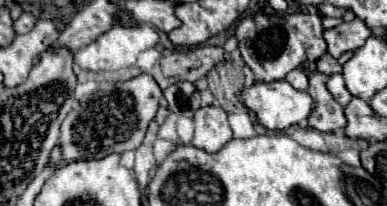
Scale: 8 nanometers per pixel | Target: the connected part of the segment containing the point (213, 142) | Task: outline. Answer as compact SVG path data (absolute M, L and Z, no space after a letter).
M206 106L194 114L194 140L196 148L206 152L218 152L226 142L232 140L232 130L228 126L226 112L218 106Z

